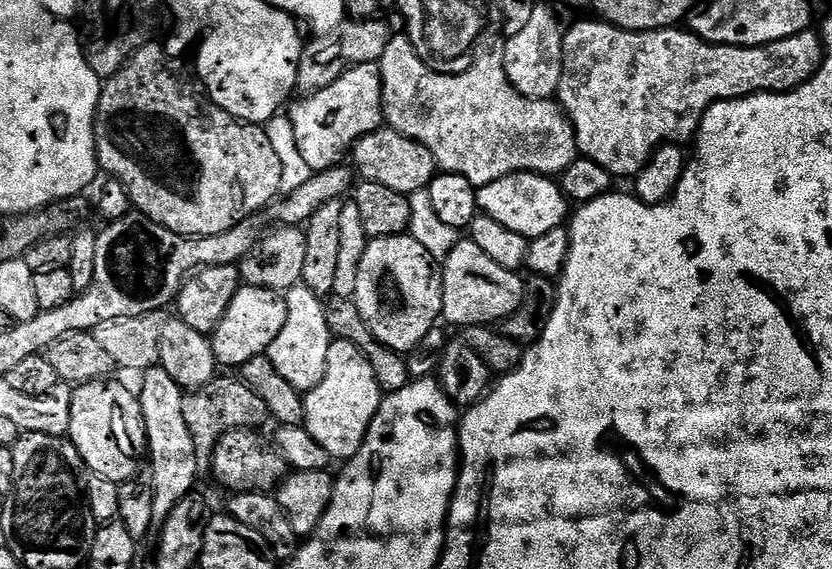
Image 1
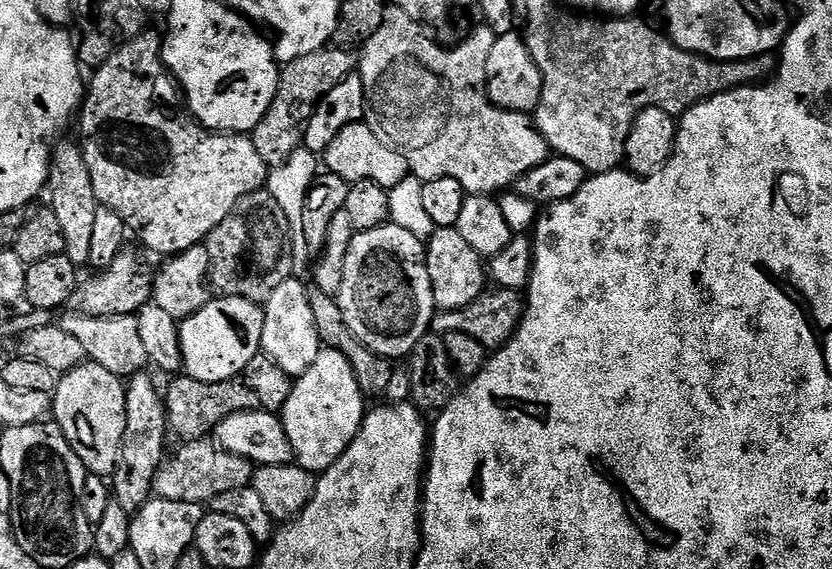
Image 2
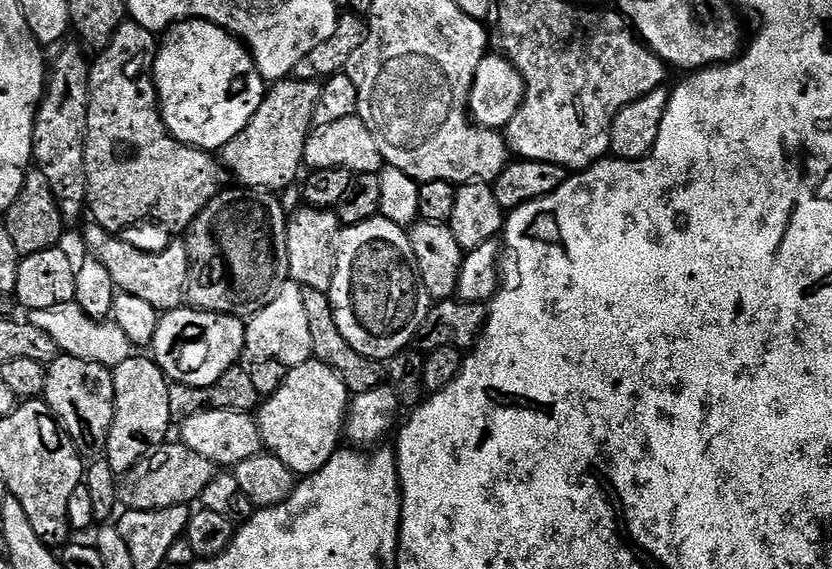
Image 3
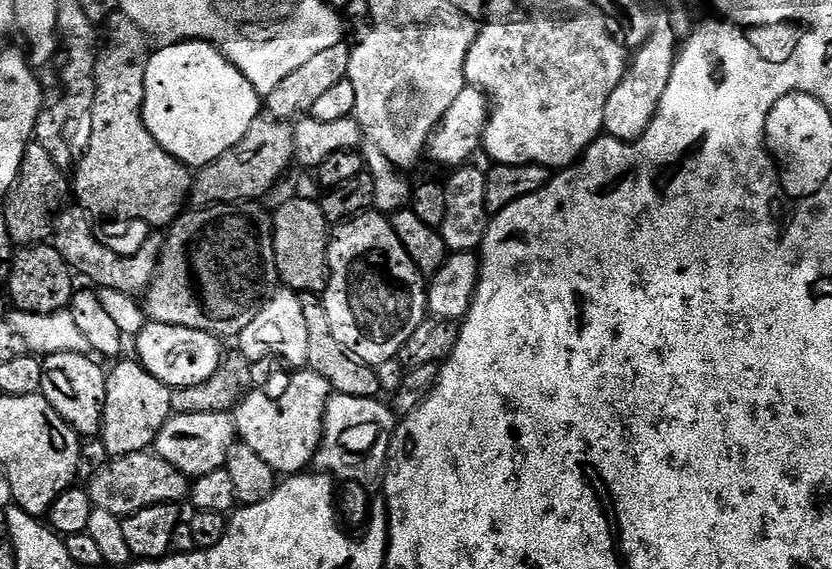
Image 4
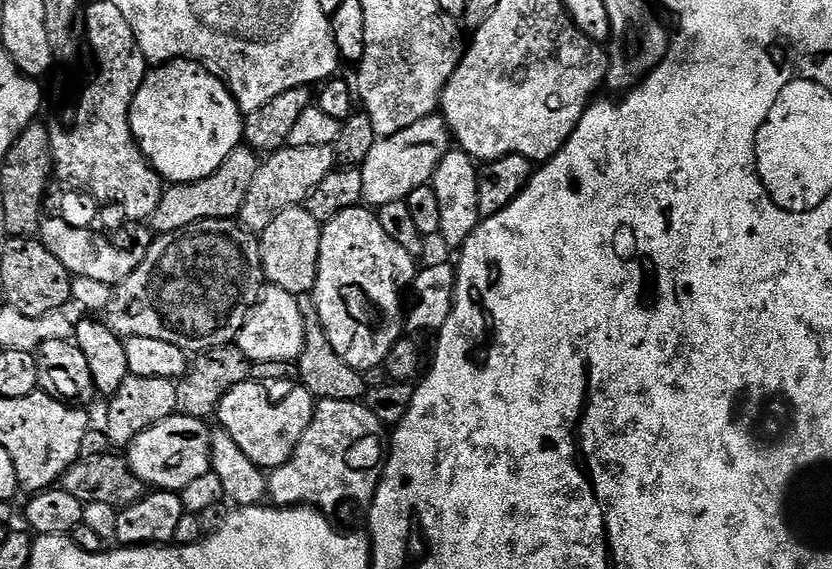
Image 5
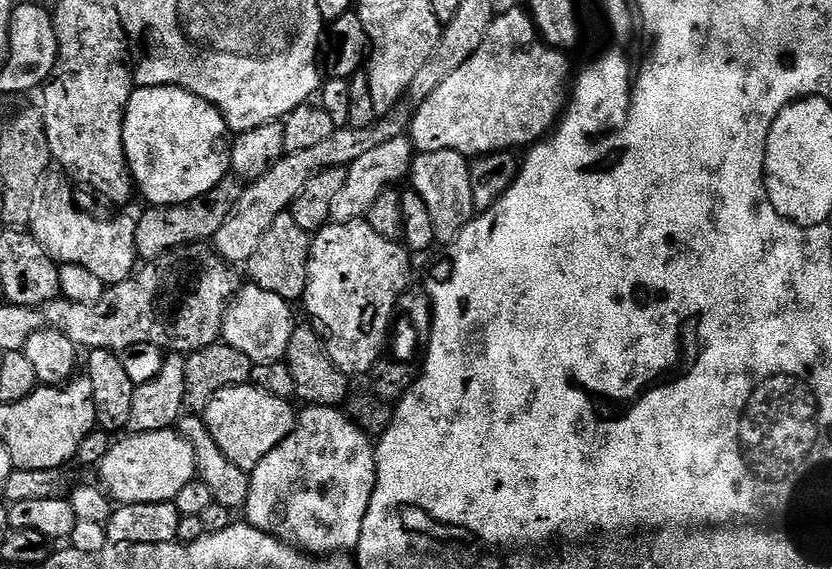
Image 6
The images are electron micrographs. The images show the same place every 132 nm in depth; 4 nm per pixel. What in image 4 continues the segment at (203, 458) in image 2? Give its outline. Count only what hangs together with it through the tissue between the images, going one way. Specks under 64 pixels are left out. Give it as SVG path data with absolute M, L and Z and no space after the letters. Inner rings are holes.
M152 450L109 459L103 468L95 469L92 478L86 484L86 495L92 507L101 508L121 518L132 516L138 510L146 510L155 504L176 504L190 492L189 477L170 466L170 462Z

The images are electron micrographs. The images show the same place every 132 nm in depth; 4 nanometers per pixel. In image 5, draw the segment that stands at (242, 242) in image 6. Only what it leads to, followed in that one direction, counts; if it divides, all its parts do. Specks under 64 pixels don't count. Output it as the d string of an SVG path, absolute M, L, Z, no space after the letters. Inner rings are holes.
M329 146L283 147L271 153L261 163L254 174L254 182L250 182L248 192L238 209L238 220L249 233L259 234L270 226L272 219L283 208L295 208L303 205L304 200L312 193L314 186L326 178L332 169L337 167L336 156Z

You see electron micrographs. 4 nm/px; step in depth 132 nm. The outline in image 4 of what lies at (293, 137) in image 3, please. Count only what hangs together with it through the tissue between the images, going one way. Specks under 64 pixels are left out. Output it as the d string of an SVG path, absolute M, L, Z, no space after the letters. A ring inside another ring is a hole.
M257 118L250 126L246 138L238 142L238 146L234 146L229 152L222 154L222 158L195 173L190 193L191 203L196 203L196 206L239 204L259 201L259 196L267 197L272 191L272 185L285 179L284 171L290 166L293 167L296 154L292 141L293 131L291 123Z

